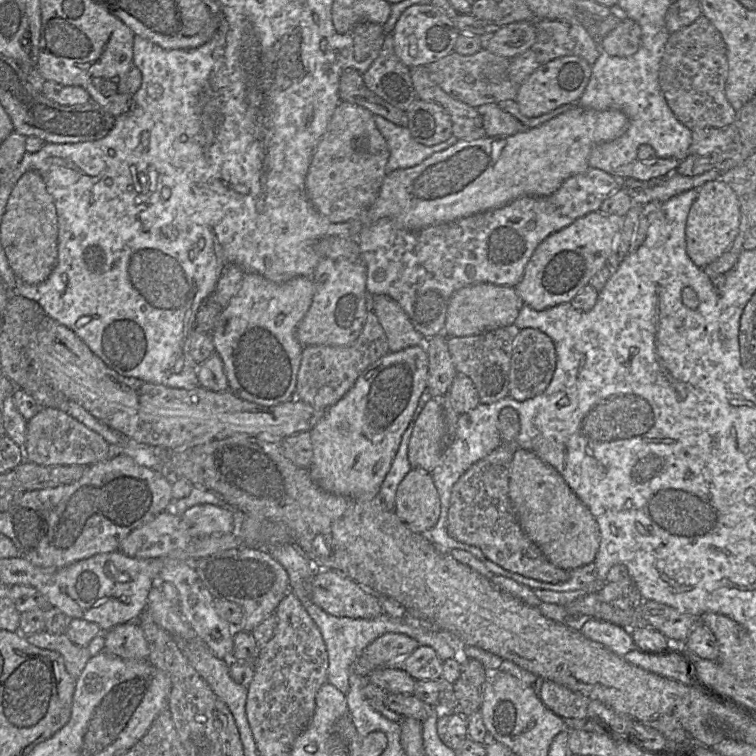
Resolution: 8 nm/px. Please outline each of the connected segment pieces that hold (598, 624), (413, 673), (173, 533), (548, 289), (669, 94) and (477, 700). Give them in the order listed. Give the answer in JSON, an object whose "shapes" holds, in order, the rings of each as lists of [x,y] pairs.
{"shapes":[[[[591,618],[583,625],[580,632],[586,638],[621,657],[638,649],[630,630],[607,621]]],[[[418,645],[410,654],[390,659],[384,667],[405,670],[415,680],[442,677],[442,662],[430,646]]],[[[164,511],[126,536],[118,551],[135,559],[160,558],[186,548],[193,539],[182,517]]],[[[600,211],[591,212],[543,240],[528,261],[521,280],[514,287],[524,304],[536,311],[543,311],[560,304],[570,303],[585,286],[590,284],[594,275],[604,266],[609,265],[613,271],[617,266],[615,242],[620,232],[622,219],[605,215]]],[[[702,15],[689,26],[669,34],[660,61],[659,84],[673,115],[690,131],[721,128],[736,119],[736,111],[725,95],[727,75],[725,42],[705,16]]],[[[472,658],[461,665],[461,668],[460,676],[452,685],[458,703],[458,713],[468,717],[481,707],[487,671],[489,675],[497,670],[486,670],[480,661]]]]}

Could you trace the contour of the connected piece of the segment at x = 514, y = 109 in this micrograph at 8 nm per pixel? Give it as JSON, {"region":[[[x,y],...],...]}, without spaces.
{"region":[[[516,100],[483,104],[477,107],[483,120],[486,137],[502,138],[526,130],[526,118]]]}

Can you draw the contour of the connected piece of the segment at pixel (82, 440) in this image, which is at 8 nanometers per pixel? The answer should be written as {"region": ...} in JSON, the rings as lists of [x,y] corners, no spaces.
{"region":[[[54,408],[41,410],[27,421],[25,457],[41,466],[88,466],[111,458],[108,443],[84,424]]]}

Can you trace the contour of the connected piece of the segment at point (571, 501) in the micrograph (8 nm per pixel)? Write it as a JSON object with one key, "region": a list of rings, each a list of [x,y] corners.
{"region":[[[518,449],[510,467],[509,498],[523,532],[554,566],[572,571],[594,562],[600,546],[598,523],[555,468],[543,462],[534,453]]]}

